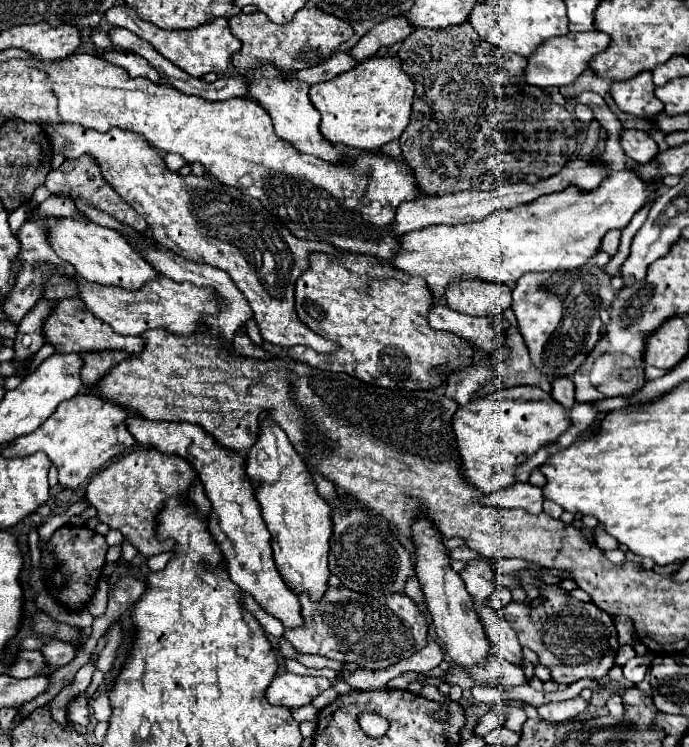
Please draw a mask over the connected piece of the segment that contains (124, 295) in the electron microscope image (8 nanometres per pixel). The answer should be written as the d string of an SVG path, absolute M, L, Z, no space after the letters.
M80 275L68 277L76 283L78 295L84 301L86 309L96 317L104 319L116 333L120 335L142 335L148 329L164 327L176 335L192 335L198 323L204 323L206 315L216 315L218 305L212 301L210 287L196 287L192 283L176 283L164 275L160 279L152 279L148 287L140 287L140 291L124 291L122 287L96 287L96 283L84 283Z

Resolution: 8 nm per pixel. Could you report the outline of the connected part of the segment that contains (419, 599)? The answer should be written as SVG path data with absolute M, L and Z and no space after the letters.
M416 577L408 579L405 585L404 593L418 605L420 612L424 614L424 595Z

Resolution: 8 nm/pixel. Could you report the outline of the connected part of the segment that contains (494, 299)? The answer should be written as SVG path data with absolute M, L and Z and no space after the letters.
M462 281L456 287L448 287L448 307L474 317L496 317L512 305L512 293L498 283Z

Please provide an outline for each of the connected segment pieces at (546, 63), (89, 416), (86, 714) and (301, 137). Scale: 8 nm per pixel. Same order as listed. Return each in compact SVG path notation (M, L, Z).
M592 31L592 33L568 33L556 39L548 39L548 43L544 43L544 47L536 49L536 55L528 57L528 65L524 67L524 77L528 85L536 85L540 89L544 87L560 87L560 85L568 85L572 83L582 71L588 69L588 63L592 61L592 57L600 51L604 51L604 47L608 47L610 37L606 33L600 31Z
M80 393L76 395L76 399L68 399L60 403L60 407L42 423L42 427L38 427L30 435L18 437L10 445L10 449L2 451L2 455L26 457L36 451L44 451L52 459L52 463L58 467L60 485L76 489L88 479L88 475L96 473L112 457L124 453L136 443L136 439L126 427L126 417L128 417L128 411L124 411L122 407L102 401L96 395Z
M80 693L78 699L74 699L70 703L68 717L70 717L70 721L74 725L80 725L80 727L88 727L90 725L90 709L88 709L88 701L86 701L86 693Z
M260 67L260 71L246 71L246 77L250 79L250 99L258 101L268 115L272 117L276 135L288 143L292 143L300 153L308 153L308 155L316 155L320 159L334 161L334 163L342 163L346 157L342 155L342 151L338 147L334 147L330 141L326 141L318 129L320 125L320 113L314 109L314 105L308 99L308 83L302 81L290 81L286 77L282 77L282 71L274 69L274 67Z

